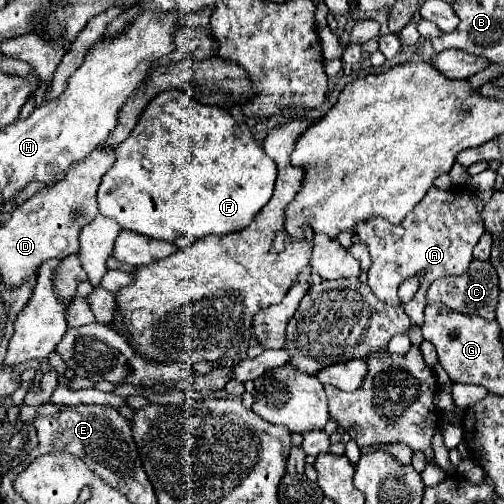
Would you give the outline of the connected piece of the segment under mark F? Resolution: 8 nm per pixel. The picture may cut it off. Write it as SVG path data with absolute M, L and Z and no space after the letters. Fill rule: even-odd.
M170 89L170 91L162 91L160 95L156 95L150 101L150 105L142 113L138 125L134 127L132 135L124 143L118 145L116 161L106 171L106 175L102 177L102 183L100 183L100 189L98 189L98 207L100 207L102 215L114 219L126 231L134 231L134 233L140 233L140 235L146 235L146 237L152 237L152 239L162 239L162 241L170 241L174 244L182 236L193 237L196 241L196 239L206 237L206 235L230 235L230 233L242 231L246 225L250 225L252 219L256 217L256 213L270 201L272 191L274 191L274 181L276 181L276 163L254 141L246 123L238 123L228 111L224 111L216 105L202 105L202 103L194 101L186 91Z

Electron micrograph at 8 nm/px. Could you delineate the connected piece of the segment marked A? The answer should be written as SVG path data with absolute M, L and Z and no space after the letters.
M458 185L452 189L430 187L426 197L414 207L414 211L410 211L410 215L406 215L404 223L392 225L386 223L386 219L368 219L358 223L358 227L354 229L354 233L370 251L372 265L368 269L368 285L380 301L394 307L400 305L396 293L398 285L412 275L422 275L420 289L414 299L402 303L406 315L416 325L424 323L426 291L430 283L446 275L462 275L472 261L474 245L486 233L472 197L474 193L466 185Z

